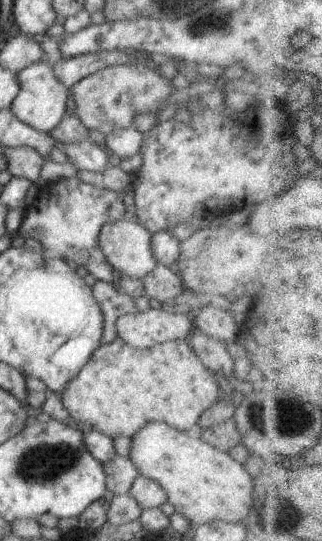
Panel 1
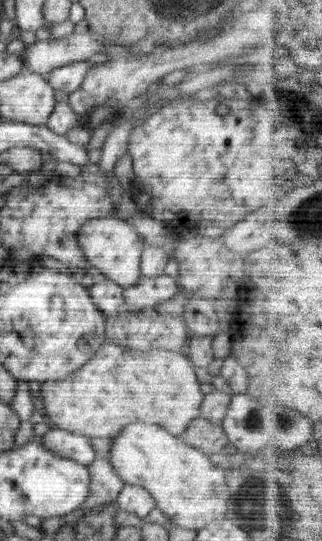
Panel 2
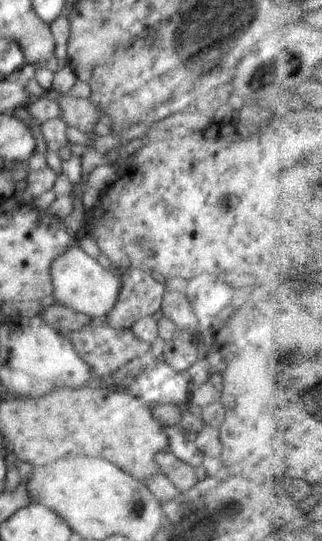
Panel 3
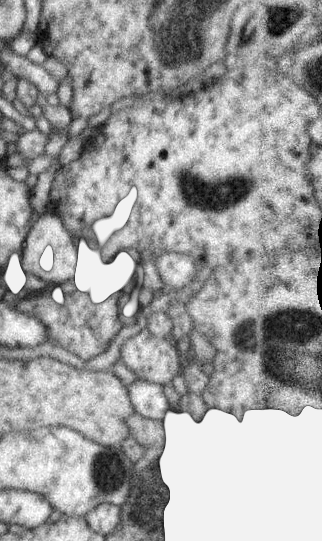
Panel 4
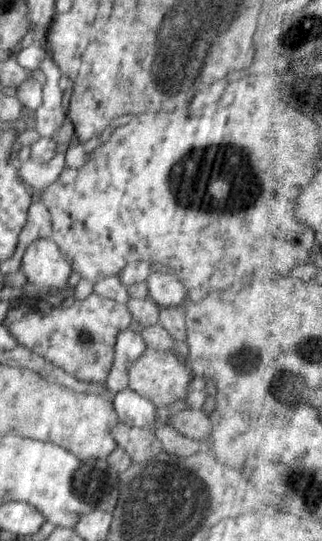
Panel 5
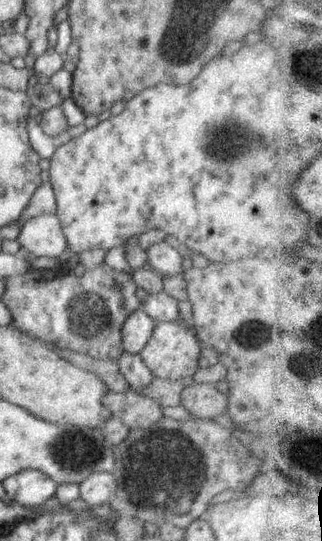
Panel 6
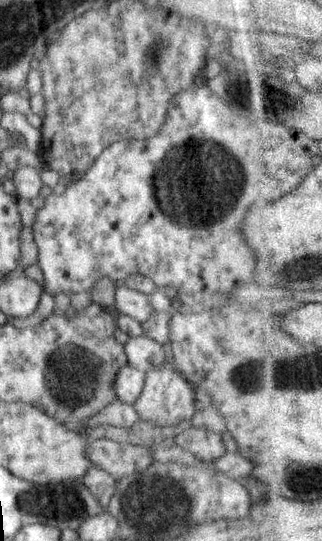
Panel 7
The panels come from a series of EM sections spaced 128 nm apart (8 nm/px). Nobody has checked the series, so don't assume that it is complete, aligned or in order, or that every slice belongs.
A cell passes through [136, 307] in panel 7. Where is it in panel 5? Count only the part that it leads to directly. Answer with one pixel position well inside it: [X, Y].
[165, 289]

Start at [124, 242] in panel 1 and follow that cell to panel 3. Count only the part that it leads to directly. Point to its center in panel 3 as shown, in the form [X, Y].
[78, 281]

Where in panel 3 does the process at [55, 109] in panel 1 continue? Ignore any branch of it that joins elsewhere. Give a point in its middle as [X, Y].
[1, 134]

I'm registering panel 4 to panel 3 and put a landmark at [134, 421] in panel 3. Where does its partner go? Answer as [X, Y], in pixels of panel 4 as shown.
[123, 387]

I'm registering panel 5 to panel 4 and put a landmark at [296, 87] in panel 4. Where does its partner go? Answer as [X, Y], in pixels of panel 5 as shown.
[308, 104]

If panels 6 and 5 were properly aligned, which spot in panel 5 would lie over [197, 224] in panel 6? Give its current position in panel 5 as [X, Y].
[184, 256]

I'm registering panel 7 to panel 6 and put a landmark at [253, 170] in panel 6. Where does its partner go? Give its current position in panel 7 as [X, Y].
[232, 207]

